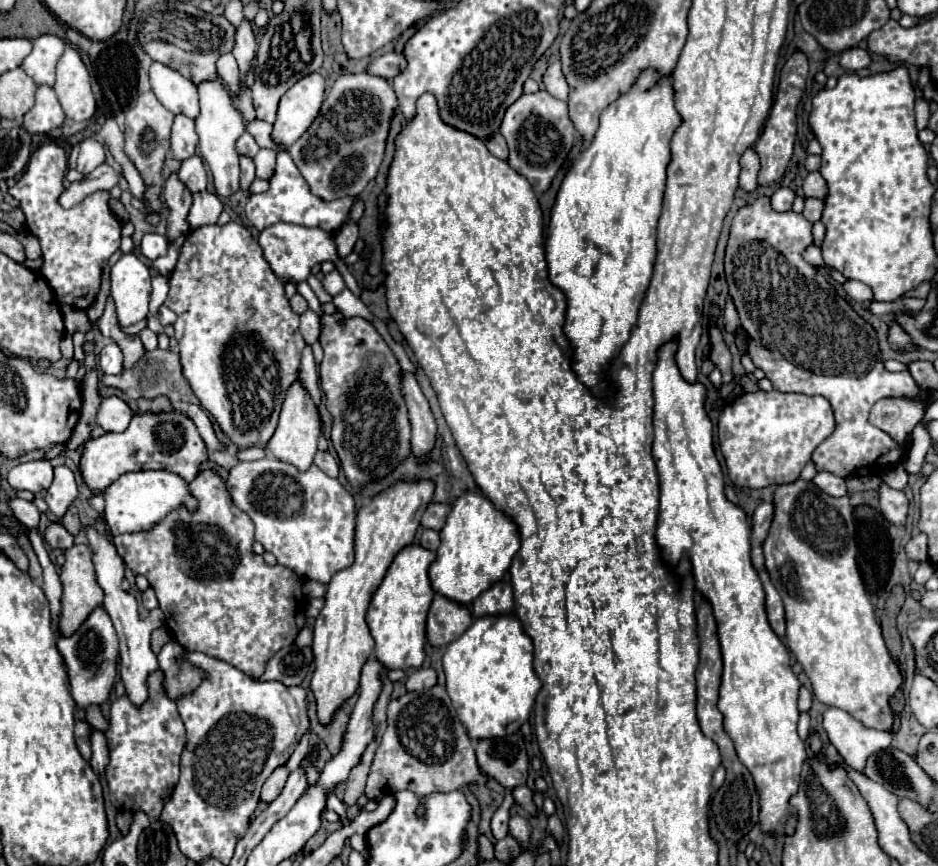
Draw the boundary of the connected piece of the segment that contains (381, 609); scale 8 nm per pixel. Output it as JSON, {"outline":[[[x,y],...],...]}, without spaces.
{"outline":[[[419,545],[405,547],[391,563],[383,583],[373,595],[367,611],[367,623],[375,639],[375,657],[385,669],[417,669],[425,659],[425,619],[433,601],[433,587],[429,581],[429,565],[435,561],[435,553]]]}

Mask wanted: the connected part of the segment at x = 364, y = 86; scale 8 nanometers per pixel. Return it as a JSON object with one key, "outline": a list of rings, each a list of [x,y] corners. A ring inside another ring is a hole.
{"outline":[[[367,73],[341,75],[333,83],[313,125],[289,147],[289,153],[299,171],[303,171],[311,191],[321,199],[359,195],[377,175],[385,155],[391,119],[397,109],[399,101],[385,79]]]}

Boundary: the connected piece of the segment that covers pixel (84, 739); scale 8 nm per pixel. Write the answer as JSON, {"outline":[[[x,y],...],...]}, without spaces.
{"outline":[[[77,719],[75,721],[75,741],[77,741],[77,749],[81,751],[83,759],[89,761],[91,759],[91,725]]]}

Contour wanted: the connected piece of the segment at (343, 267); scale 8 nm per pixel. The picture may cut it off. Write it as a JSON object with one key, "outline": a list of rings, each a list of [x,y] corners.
{"outline":[[[281,223],[281,225],[271,225],[267,231],[261,231],[259,235],[259,245],[263,249],[263,257],[269,263],[271,271],[279,277],[283,283],[301,283],[311,275],[311,267],[315,263],[323,261],[333,261],[335,267],[342,275],[346,287],[356,296],[360,297],[361,288],[356,279],[349,272],[348,266],[343,259],[337,257],[337,249],[333,243],[333,235],[327,235],[327,231],[319,231],[313,227],[303,227],[303,225],[293,225],[293,223]]]}

